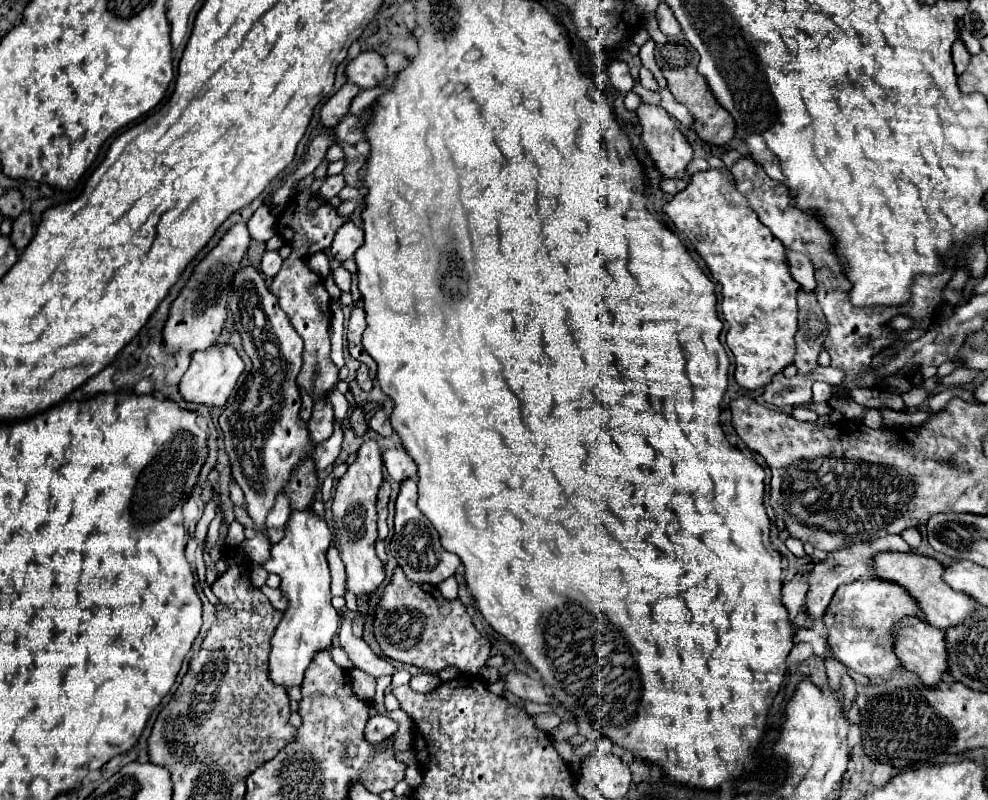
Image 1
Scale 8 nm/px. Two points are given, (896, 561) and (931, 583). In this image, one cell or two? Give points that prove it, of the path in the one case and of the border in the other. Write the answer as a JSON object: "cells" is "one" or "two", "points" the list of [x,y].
{"cells":"one","points":[[927,583]]}

